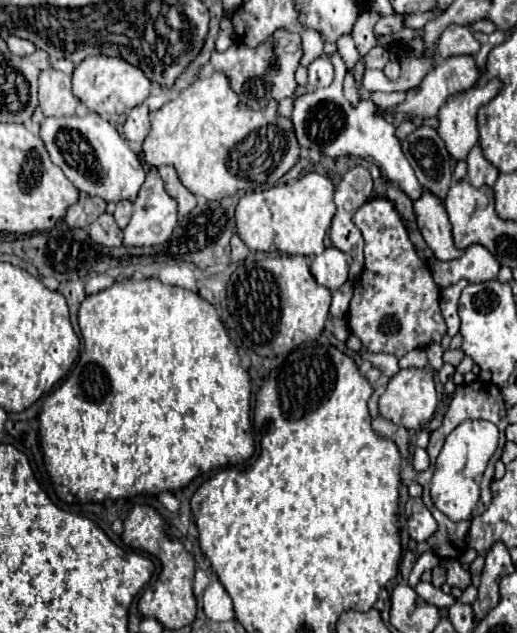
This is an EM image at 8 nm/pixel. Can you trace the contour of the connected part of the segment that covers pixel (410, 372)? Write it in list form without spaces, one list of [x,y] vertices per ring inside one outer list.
[[[406,368],[406,370],[400,370],[394,378],[390,378],[386,392],[380,396],[378,408],[382,418],[398,426],[404,426],[406,430],[420,430],[434,416],[436,404],[438,404],[438,398],[436,398],[432,374],[422,368]]]

